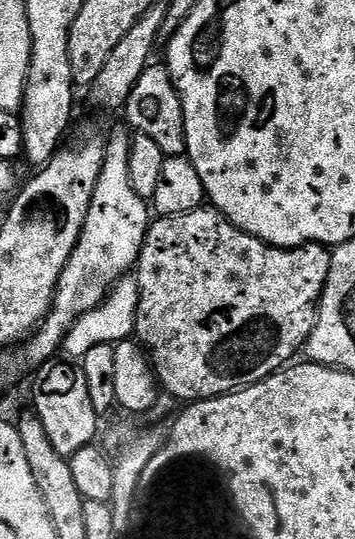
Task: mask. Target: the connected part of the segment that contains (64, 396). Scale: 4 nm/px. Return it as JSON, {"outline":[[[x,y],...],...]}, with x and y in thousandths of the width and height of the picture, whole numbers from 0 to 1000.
{"outline":[[[149,664],[132,675],[99,685],[101,714],[90,720],[87,755],[101,774],[130,790],[130,807],[163,842],[197,848],[245,824],[273,814],[276,774],[254,746],[254,724],[242,718],[242,694],[231,694],[223,673],[189,675],[172,664]]]}

